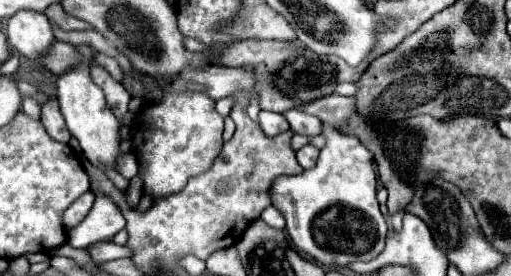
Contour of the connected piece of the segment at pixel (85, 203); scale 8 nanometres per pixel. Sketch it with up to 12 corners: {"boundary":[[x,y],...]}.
{"boundary":[[93,192],[65,210],[63,224],[67,230],[75,228],[87,216],[93,200]]}

